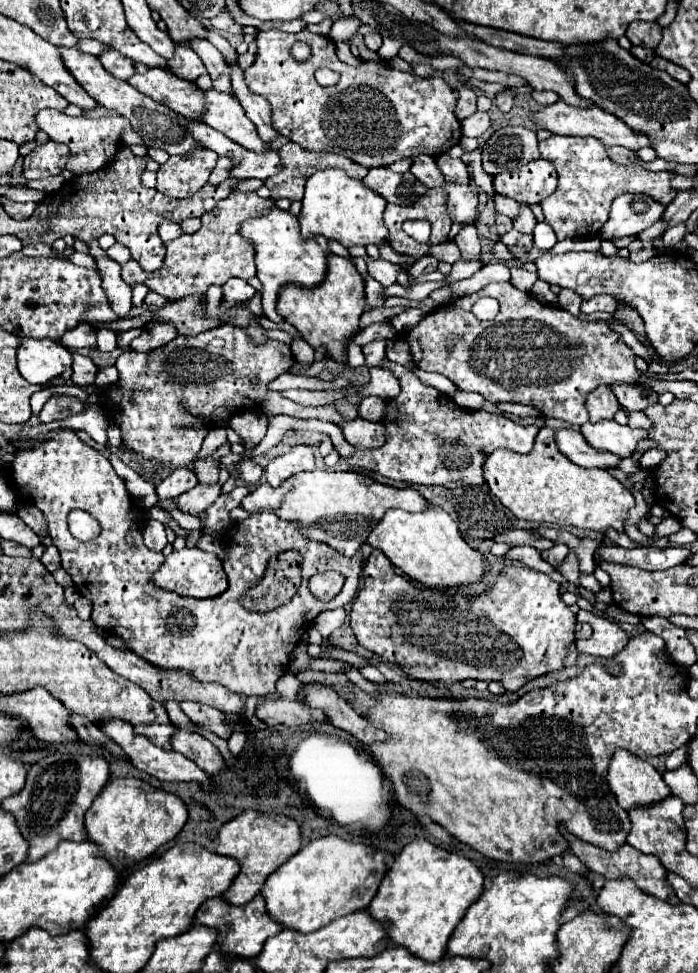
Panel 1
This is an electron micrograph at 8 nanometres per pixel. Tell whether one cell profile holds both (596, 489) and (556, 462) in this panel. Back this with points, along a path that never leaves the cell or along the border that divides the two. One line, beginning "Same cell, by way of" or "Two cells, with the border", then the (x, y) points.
Same cell, by way of (572, 486)

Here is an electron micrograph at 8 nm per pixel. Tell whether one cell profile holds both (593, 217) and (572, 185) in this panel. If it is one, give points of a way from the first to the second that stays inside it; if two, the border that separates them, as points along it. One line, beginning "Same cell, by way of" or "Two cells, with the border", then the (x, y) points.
Same cell, by way of (589, 217)

